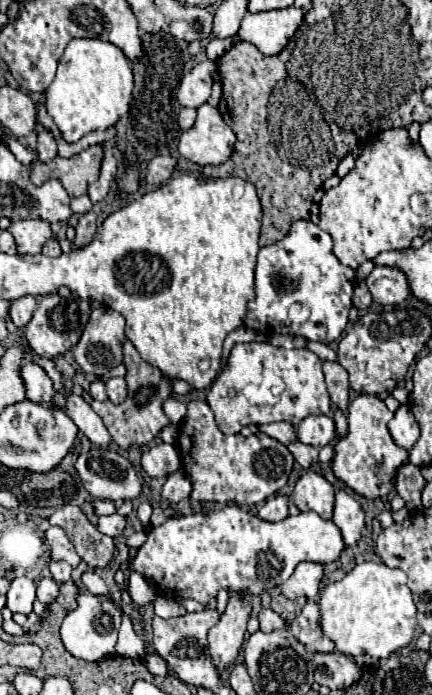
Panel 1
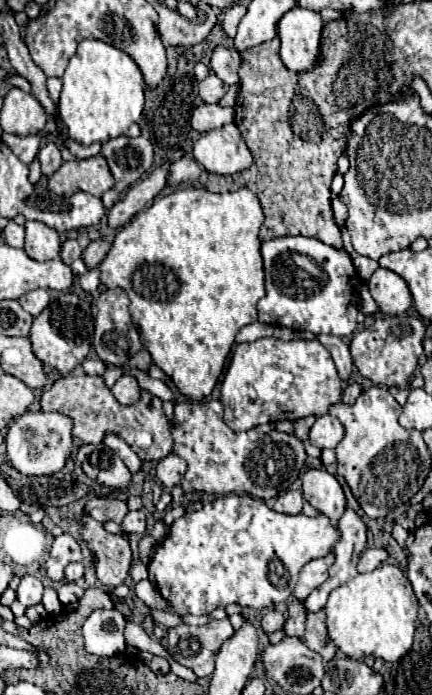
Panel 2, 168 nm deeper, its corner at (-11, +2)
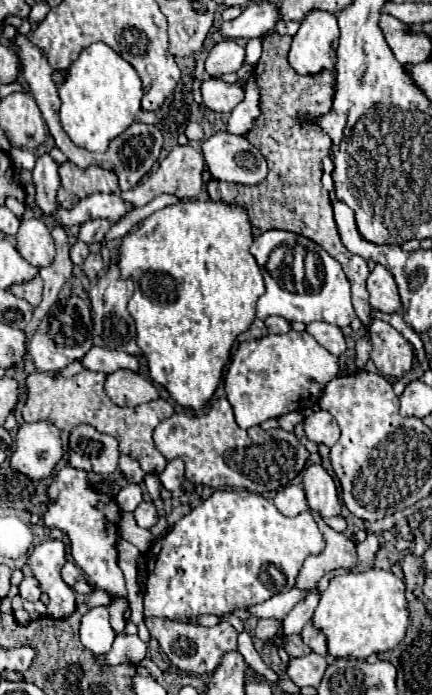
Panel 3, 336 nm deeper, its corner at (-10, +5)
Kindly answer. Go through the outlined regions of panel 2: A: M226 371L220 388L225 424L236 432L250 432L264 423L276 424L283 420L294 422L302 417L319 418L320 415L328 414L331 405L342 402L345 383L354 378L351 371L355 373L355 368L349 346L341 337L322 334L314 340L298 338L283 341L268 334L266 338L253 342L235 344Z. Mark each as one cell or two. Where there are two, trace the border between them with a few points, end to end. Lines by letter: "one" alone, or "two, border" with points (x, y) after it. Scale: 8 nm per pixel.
A: two, border (316, 337), (316, 340), (330, 355), (339, 376), (345, 382)

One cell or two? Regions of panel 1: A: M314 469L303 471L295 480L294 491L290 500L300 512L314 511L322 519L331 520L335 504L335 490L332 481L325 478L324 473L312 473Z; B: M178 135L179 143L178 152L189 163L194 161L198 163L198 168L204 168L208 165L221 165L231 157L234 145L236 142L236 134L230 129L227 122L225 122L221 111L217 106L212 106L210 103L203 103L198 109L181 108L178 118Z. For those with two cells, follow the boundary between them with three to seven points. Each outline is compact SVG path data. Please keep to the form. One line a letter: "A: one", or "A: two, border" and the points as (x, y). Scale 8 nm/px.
A: one
B: two, border (197, 110), (193, 124), (180, 132)

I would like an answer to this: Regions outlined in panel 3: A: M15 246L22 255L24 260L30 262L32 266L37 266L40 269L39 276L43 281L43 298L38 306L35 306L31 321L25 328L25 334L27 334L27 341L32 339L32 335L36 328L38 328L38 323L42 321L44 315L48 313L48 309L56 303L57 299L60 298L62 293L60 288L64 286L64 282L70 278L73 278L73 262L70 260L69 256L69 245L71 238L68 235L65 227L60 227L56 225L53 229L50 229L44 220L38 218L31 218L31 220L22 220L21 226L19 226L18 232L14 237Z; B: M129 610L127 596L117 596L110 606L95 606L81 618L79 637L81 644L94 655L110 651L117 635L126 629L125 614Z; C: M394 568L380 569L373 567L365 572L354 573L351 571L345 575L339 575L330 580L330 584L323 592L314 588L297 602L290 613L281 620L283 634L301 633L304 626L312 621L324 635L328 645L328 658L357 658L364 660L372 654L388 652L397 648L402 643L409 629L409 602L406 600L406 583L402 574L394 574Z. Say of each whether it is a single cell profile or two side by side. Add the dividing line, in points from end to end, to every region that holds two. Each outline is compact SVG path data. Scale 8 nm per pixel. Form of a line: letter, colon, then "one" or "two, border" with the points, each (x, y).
A: two, border (51, 229), (50, 233), (53, 238), (55, 253), (49, 264), (40, 269)
B: two, border (107, 607), (111, 628), (116, 635)
C: two, border (322, 592), (317, 606), (311, 620)

